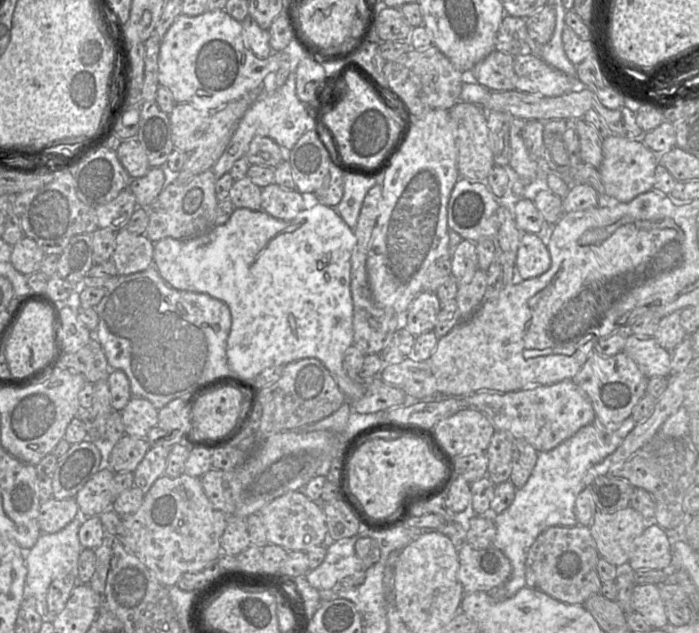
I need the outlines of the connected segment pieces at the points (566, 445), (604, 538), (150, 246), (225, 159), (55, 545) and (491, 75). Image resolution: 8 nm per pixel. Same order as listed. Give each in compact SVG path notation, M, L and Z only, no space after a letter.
M631 417L622 423L607 424L595 419L552 450L538 452L536 465L526 484L517 489L513 502L506 510L493 515L496 535L492 547L500 550L512 567L511 576L505 583L487 591L493 600L509 599L526 587L527 553L541 532L554 526L578 525L574 506L578 494L586 487L585 476L588 470L612 454L635 425Z
M627 507L613 513L597 512L589 529L596 542L600 557L603 557L615 566L624 566L628 565L630 556L634 550L634 543L644 532L648 523L649 521L638 511Z
M123 228L116 231L115 243L110 260L114 263L119 276L141 272L153 266L154 243L144 235L134 234Z
M290 73L283 86L272 94L258 98L249 107L238 122L228 145L211 171L217 178L229 173L234 162L246 155L249 145L255 137L270 138L284 151L290 151L305 133L314 129L325 129L322 112L312 103L307 106L298 99L295 93L295 74Z
M78 513L62 530L56 533L42 533L35 545L25 553L25 563L27 566L26 586L29 594L36 600L38 611L47 617L47 591L56 578L62 578L70 573L77 566L80 552L84 549L78 537L81 524L87 519L82 513Z
M494 50L477 63L470 72L463 73L466 80L475 80L489 90L514 90L517 80L514 70L514 57L511 54Z

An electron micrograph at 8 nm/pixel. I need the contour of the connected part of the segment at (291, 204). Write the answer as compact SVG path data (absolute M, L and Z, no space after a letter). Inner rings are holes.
M276 184L262 188L261 210L279 220L291 220L304 210L304 198L297 190L284 189Z

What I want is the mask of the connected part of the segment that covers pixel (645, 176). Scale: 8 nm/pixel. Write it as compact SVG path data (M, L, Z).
M610 135L602 140L603 159L598 167L604 185L605 196L611 202L630 202L640 194L653 190L658 155L650 150L641 139L627 139Z

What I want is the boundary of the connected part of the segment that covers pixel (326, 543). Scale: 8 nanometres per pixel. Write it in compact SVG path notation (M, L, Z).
M300 491L289 492L272 500L259 511L259 516L266 528L269 544L287 551L307 552L318 546L328 548L335 542L329 538L320 504L311 501Z

